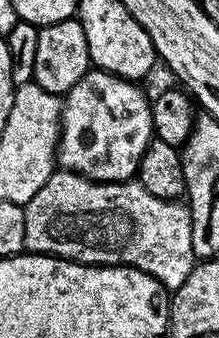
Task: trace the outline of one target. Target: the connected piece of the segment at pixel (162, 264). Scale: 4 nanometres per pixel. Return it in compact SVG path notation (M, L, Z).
M56 170L53 171L52 176L42 186L42 190L38 190L38 194L34 194L34 198L30 198L30 202L24 205L24 247L32 254L57 256L63 260L77 260L79 264L121 264L122 266L130 266L150 274L154 278L158 278L158 282L163 284L165 288L175 290L182 286L182 282L186 282L186 278L191 274L194 267L194 257L192 255L192 211L188 209L187 203L180 200L154 198L154 194L150 194L150 190L146 190L135 179L102 184L99 180L91 180L85 176L79 176L77 172Z

